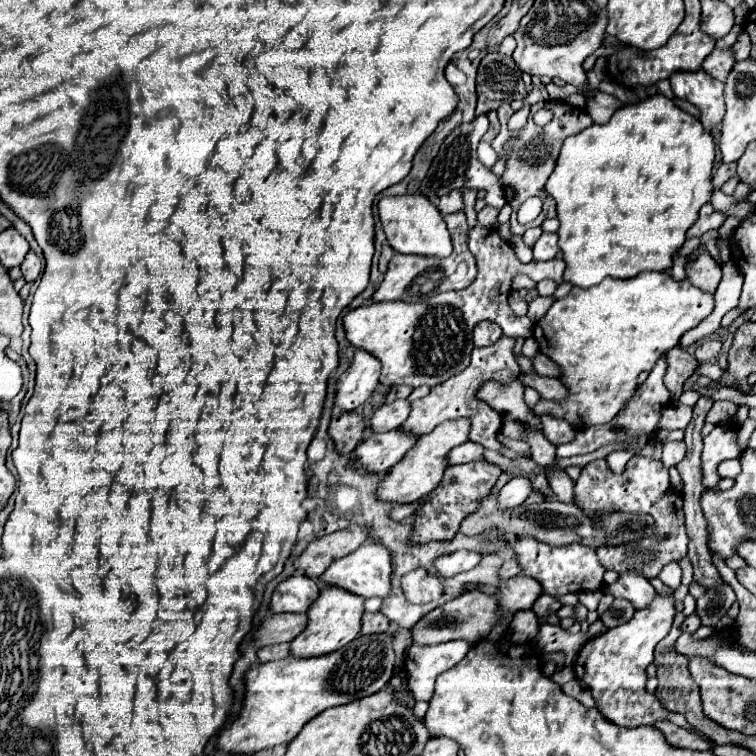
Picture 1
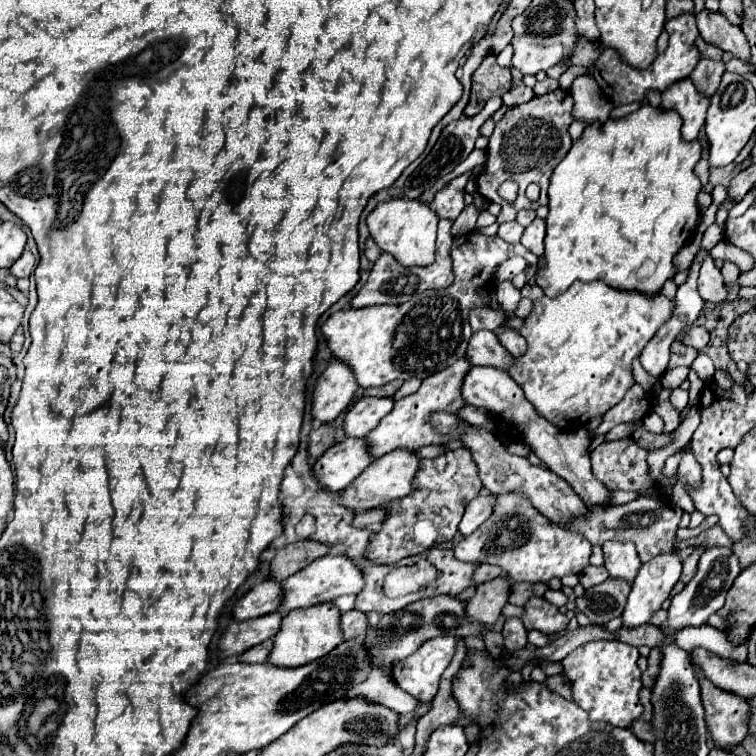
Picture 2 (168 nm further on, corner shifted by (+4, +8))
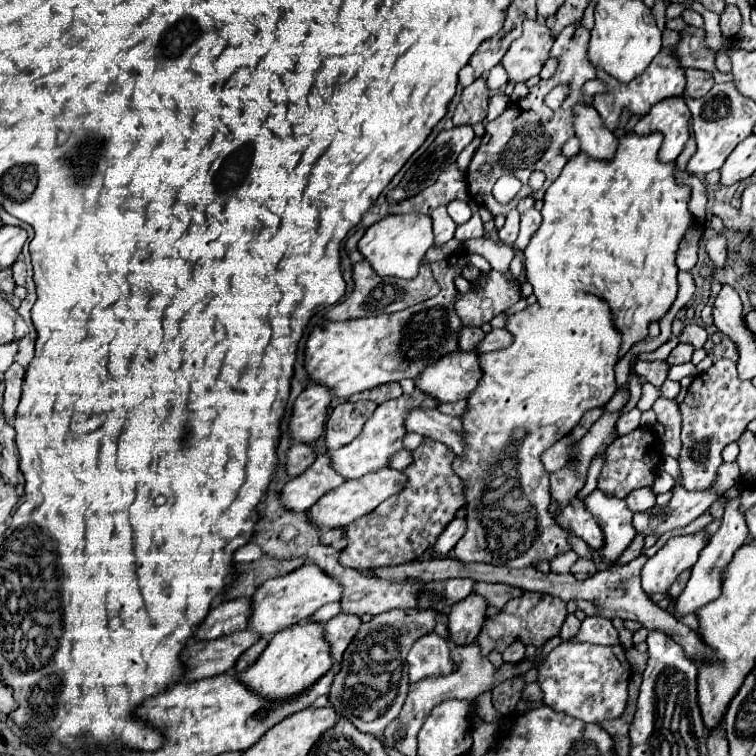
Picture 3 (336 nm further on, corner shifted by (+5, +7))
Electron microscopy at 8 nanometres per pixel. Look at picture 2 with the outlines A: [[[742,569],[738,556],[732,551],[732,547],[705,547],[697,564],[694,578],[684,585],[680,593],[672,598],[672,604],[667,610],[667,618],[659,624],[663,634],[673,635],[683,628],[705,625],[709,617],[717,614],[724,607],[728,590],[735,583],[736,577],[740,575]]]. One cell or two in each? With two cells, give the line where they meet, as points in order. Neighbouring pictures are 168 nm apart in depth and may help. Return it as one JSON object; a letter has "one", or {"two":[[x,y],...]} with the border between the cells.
{"A":"one"}

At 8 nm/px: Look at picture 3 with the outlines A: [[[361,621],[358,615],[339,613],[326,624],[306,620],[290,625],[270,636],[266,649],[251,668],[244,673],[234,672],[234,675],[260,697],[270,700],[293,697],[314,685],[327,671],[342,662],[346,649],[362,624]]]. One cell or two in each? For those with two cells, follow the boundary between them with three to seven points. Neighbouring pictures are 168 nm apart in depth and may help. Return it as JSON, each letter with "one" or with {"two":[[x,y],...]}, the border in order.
{"A":{"two":[[324,624],[323,636],[330,646],[330,656],[335,665]]}}

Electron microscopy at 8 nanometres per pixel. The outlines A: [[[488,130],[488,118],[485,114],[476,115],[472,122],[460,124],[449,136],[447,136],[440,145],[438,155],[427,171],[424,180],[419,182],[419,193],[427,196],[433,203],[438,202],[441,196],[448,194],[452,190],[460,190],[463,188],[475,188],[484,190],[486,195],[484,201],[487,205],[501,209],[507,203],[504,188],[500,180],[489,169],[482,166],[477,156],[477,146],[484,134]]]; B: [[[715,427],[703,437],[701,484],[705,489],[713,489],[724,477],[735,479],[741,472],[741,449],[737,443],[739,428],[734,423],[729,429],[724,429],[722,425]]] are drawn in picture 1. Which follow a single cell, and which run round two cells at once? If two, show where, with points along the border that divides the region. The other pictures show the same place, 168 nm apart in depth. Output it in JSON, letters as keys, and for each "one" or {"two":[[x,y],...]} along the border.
{"A":"one","B":{"two":[[738,459],[735,457],[727,458],[717,466],[716,471],[721,477]]}}

